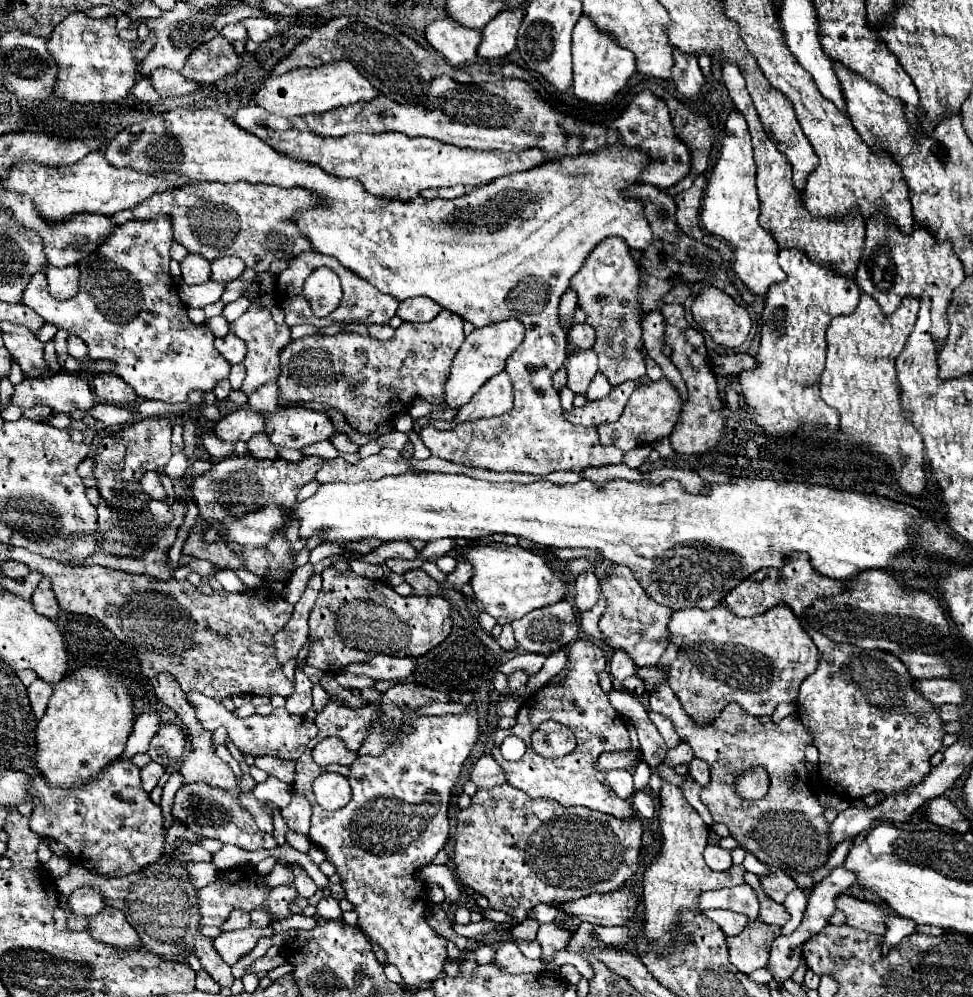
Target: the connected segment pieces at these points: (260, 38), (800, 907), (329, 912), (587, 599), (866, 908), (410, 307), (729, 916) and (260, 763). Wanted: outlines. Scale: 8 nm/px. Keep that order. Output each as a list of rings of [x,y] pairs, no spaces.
[[[245,18],[241,24],[247,30],[247,38],[255,42],[265,42],[277,32],[277,22],[273,18]]]
[[[795,888],[793,892],[787,894],[787,898],[783,900],[783,906],[787,908],[787,912],[791,916],[791,920],[783,926],[783,934],[791,934],[803,918],[803,912],[807,908],[807,894],[801,888]]]
[[[331,896],[329,898],[323,898],[319,904],[317,904],[317,914],[325,920],[339,920],[341,918],[341,908],[339,908],[339,902],[333,900]]]
[[[581,574],[575,580],[575,616],[591,610],[599,600],[599,582],[595,574]]]
[[[839,894],[839,900],[835,900],[835,906],[845,914],[847,926],[851,926],[855,930],[877,934],[877,936],[885,934],[887,912],[881,910],[877,904],[857,900],[847,894]]]
[[[411,298],[411,300],[403,300],[399,304],[399,312],[397,316],[405,322],[429,322],[433,320],[437,314],[441,312],[439,304],[435,304],[433,300],[427,298]]]
[[[707,910],[705,916],[711,918],[713,922],[717,922],[719,928],[725,932],[725,936],[737,936],[749,922],[747,916],[741,916],[741,914],[729,912],[729,910]]]
[[[261,756],[255,758],[255,766],[265,770],[269,776],[275,776],[277,780],[292,785],[296,774],[296,763],[291,760],[275,760],[275,756]]]

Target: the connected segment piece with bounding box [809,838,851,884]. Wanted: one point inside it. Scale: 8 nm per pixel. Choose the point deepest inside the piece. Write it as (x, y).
(838, 855)

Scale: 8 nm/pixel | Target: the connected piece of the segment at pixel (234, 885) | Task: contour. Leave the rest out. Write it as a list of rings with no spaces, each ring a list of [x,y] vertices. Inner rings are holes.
[[[241,866],[241,868],[231,868],[231,870],[221,870],[217,880],[207,884],[205,888],[201,888],[197,892],[197,904],[199,904],[199,912],[201,912],[201,924],[205,926],[221,926],[233,910],[243,910],[243,912],[253,912],[259,906],[265,906],[267,914],[271,920],[283,920],[287,916],[291,916],[291,902],[297,898],[297,890],[293,884],[283,884],[277,888],[271,888],[265,880],[265,876],[257,874],[253,868],[249,866]]]

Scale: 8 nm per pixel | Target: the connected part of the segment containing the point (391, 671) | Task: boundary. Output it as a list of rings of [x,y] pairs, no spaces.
[[[375,656],[365,664],[349,664],[341,672],[351,672],[351,674],[365,674],[375,680],[393,680],[393,678],[407,678],[415,670],[415,658],[405,656],[405,658],[395,658],[395,656]]]

